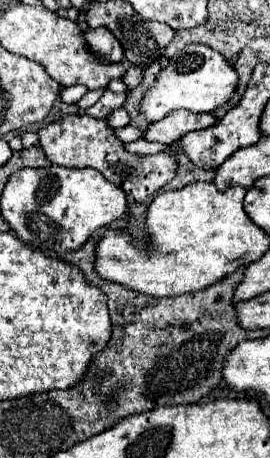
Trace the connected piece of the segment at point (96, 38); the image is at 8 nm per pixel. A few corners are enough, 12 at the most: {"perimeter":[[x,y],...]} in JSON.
{"perimeter":[[86,29],[92,53],[124,61],[122,45],[110,29]]}

